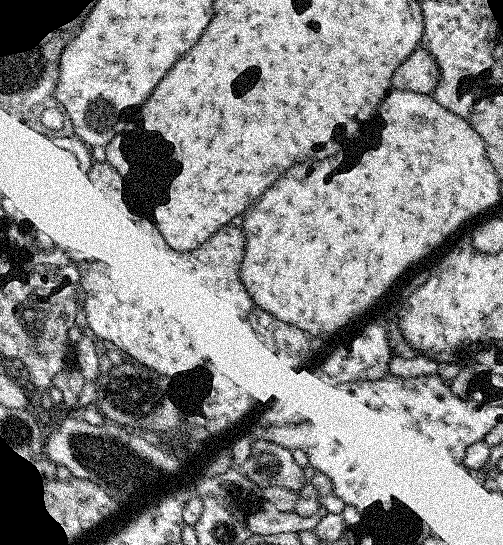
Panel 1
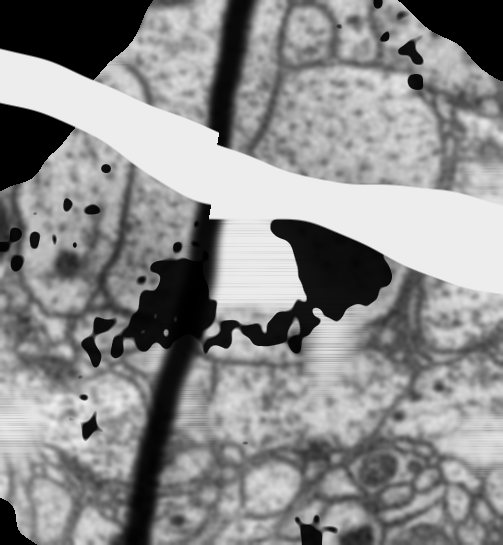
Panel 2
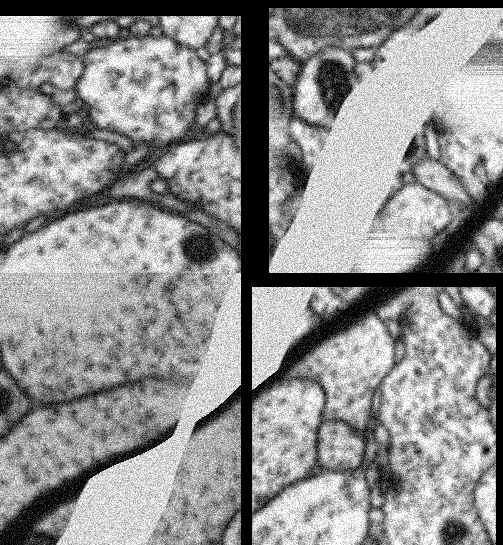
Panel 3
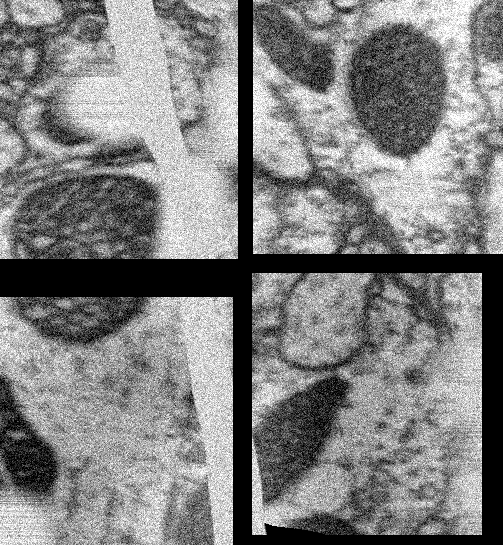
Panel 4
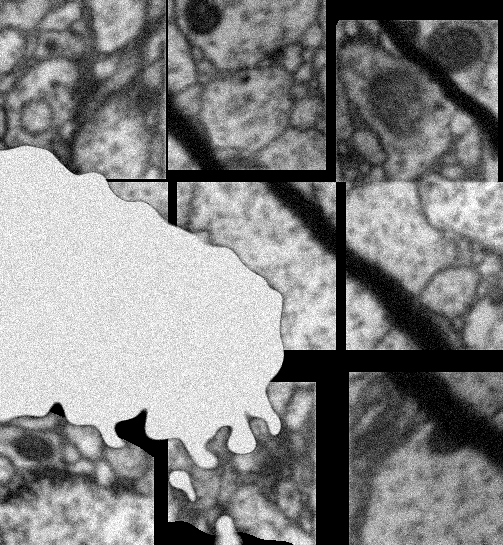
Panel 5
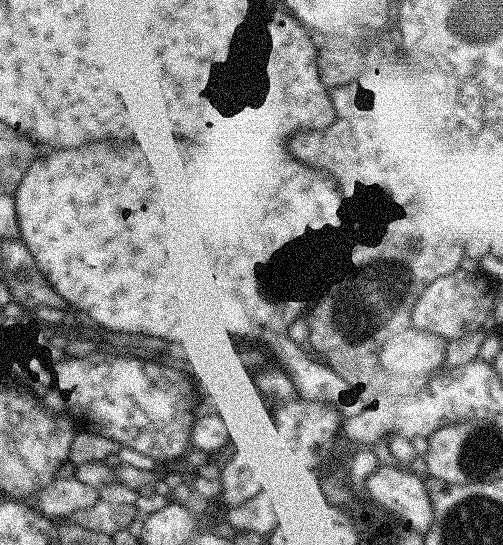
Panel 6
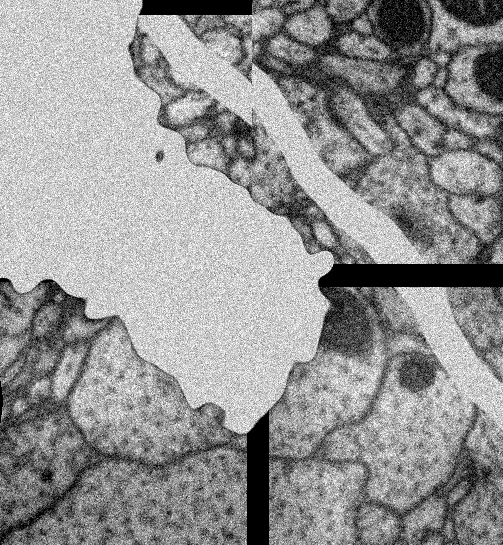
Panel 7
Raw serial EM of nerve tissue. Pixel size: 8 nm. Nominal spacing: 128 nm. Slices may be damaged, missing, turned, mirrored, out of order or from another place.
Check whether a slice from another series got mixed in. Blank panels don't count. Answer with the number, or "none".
4

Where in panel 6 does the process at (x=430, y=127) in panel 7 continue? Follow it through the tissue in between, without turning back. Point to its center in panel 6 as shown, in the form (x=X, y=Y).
(x=364, y=428)

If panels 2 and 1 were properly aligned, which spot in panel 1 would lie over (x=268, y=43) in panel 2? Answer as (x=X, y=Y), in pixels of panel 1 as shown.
(x=391, y=62)

